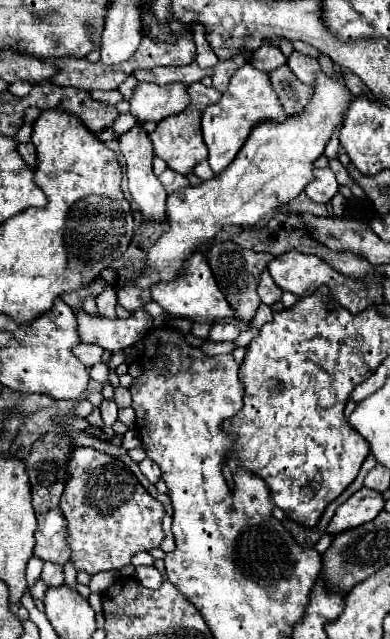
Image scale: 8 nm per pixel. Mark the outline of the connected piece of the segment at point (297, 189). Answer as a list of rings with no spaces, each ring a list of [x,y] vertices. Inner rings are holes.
[[[318,72],[314,96],[298,118],[288,118],[280,124],[264,122],[256,126],[248,136],[244,148],[236,154],[234,162],[222,174],[216,174],[200,186],[180,188],[170,194],[166,206],[170,228],[148,252],[150,270],[134,280],[134,284],[126,284],[126,288],[120,288],[118,302],[128,312],[142,308],[152,300],[150,286],[174,278],[184,260],[192,256],[200,246],[214,240],[226,224],[236,224],[242,228],[252,226],[274,208],[294,200],[312,180],[312,164],[318,156],[322,156],[336,124],[342,122],[346,106],[350,106],[350,92],[344,84],[342,72],[336,72],[336,80],[328,78],[324,72]]]

